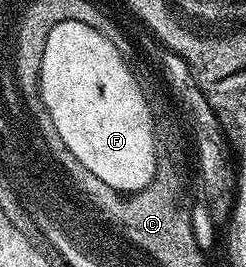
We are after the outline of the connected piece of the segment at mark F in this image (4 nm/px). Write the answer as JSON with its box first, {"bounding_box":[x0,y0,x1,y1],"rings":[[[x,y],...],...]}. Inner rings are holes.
{"bounding_box":[39,20,155,193],"rings":[[[86,20],[57,22],[43,41],[39,87],[44,107],[69,151],[73,151],[73,155],[93,171],[101,183],[109,183],[109,187],[118,193],[141,191],[154,177],[155,126],[139,80],[125,59],[121,59],[117,47],[113,47],[105,35],[89,27]]]}

